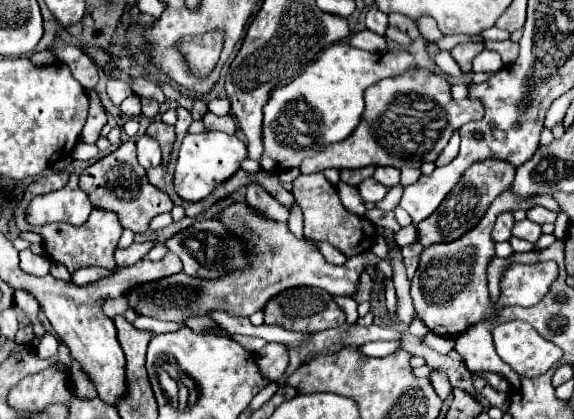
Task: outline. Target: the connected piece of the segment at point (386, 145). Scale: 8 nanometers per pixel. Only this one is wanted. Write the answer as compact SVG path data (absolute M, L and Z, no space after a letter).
M422 68L406 70L406 74L384 78L364 92L366 108L358 128L344 142L328 144L312 158L300 164L302 174L322 172L326 168L364 168L364 166L394 166L394 168L420 168L424 162L434 162L454 130L466 122L484 116L484 104L476 98L454 100L452 84L440 74Z

